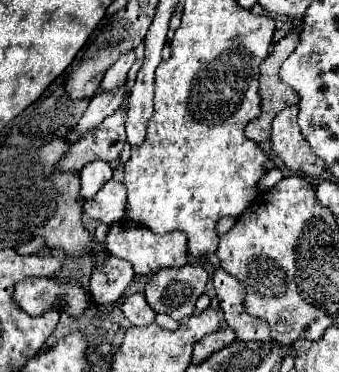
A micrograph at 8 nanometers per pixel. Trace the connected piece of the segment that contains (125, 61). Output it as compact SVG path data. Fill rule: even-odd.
M133 52L121 56L121 58L105 72L105 76L103 76L103 80L101 80L101 90L105 92L105 90L123 86L123 84L125 84L125 78L127 78L127 72L129 72L129 68L133 66L133 62L135 62Z

